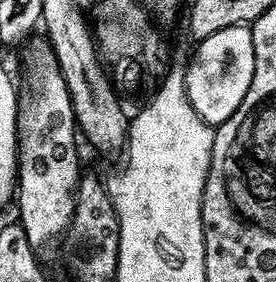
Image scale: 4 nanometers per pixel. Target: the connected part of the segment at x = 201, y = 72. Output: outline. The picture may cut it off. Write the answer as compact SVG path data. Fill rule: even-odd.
M246 24L225 26L225 30L217 30L217 34L209 34L209 38L198 41L195 57L185 68L187 81L187 97L204 122L212 126L224 124L241 106L241 98L245 98L245 90L249 90L249 82L253 82L255 55L253 54L253 38L251 29Z

